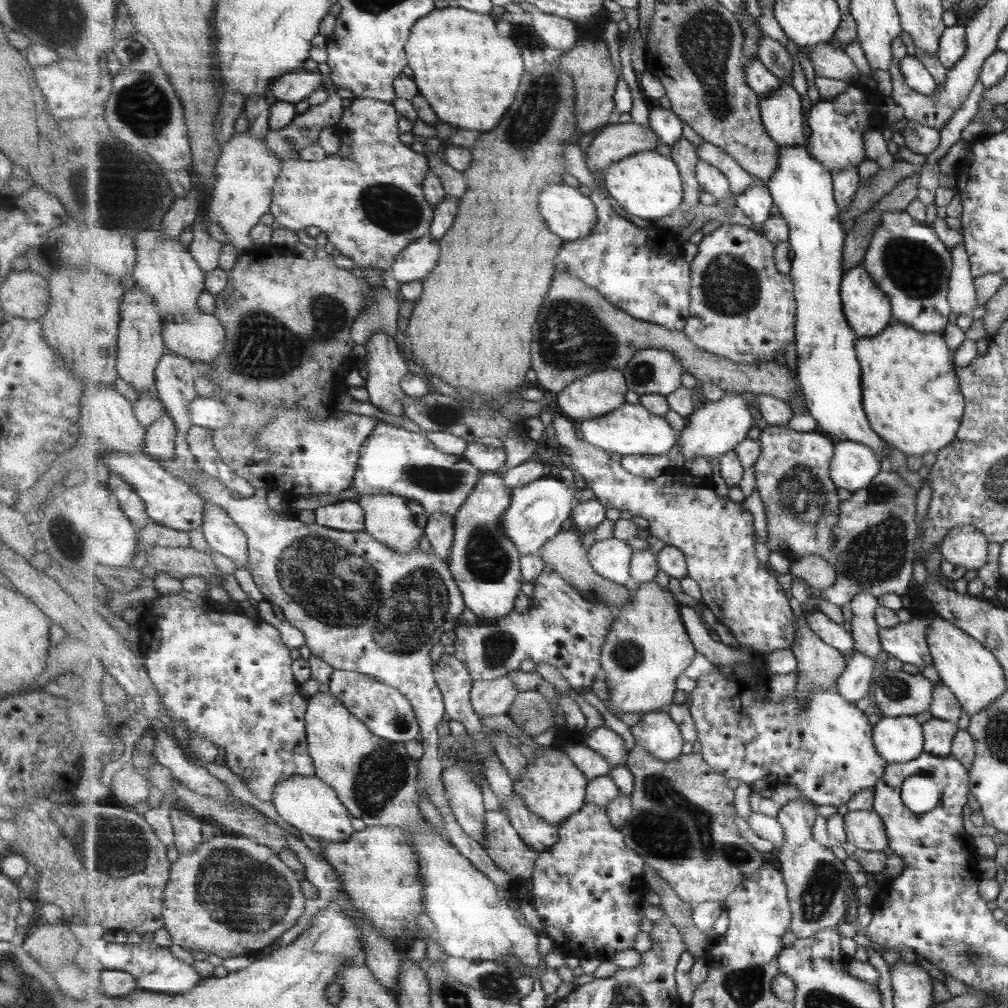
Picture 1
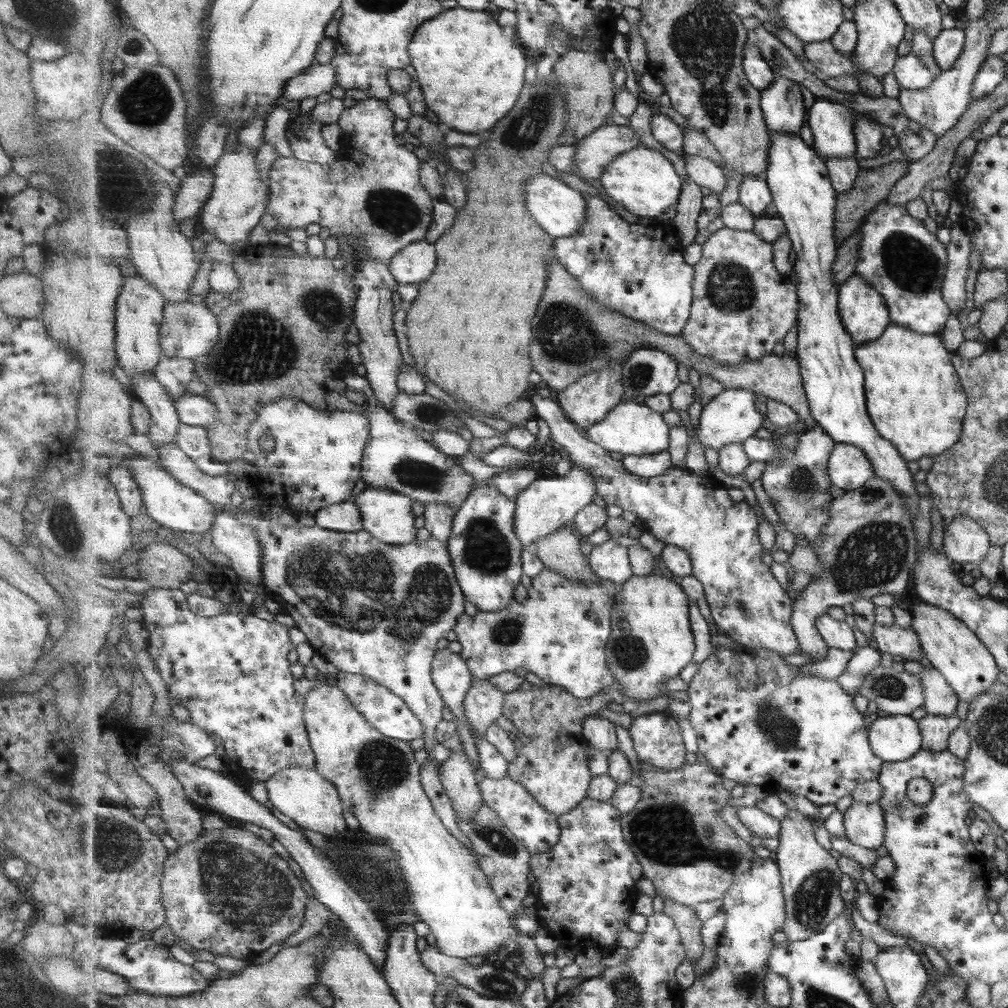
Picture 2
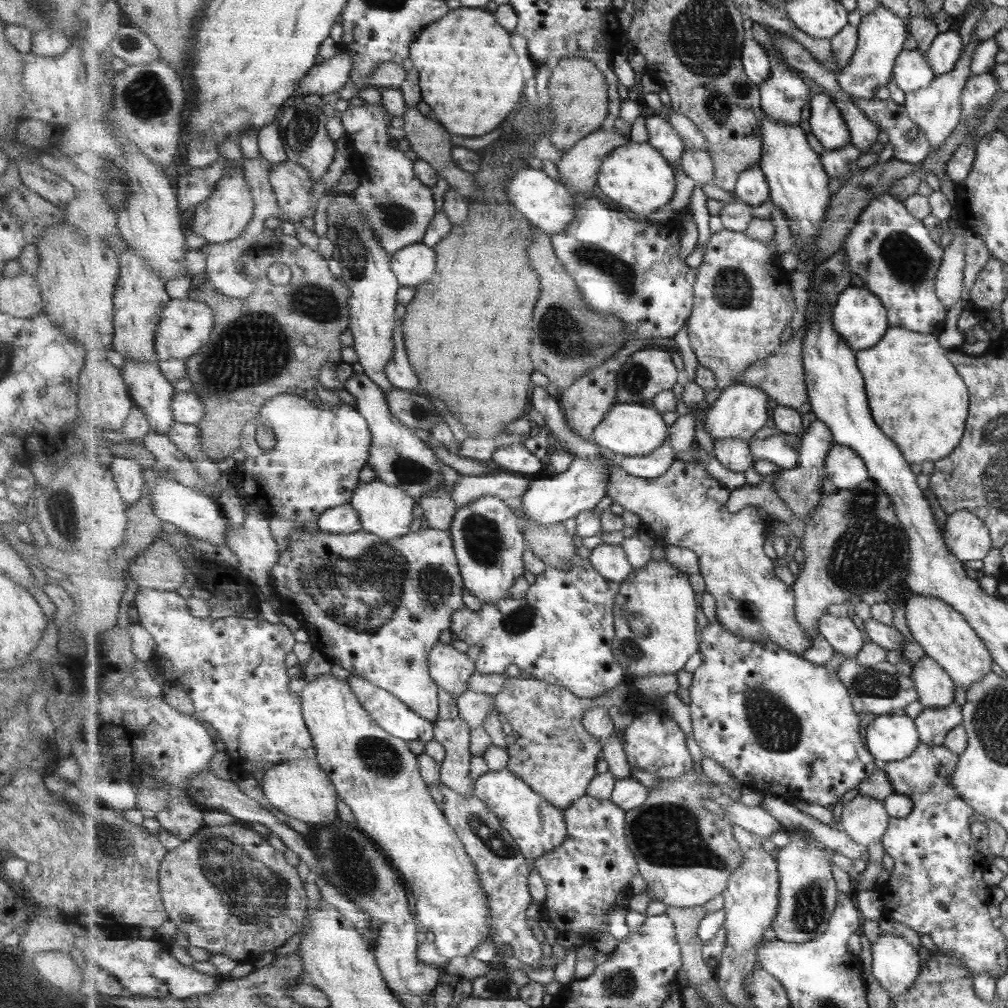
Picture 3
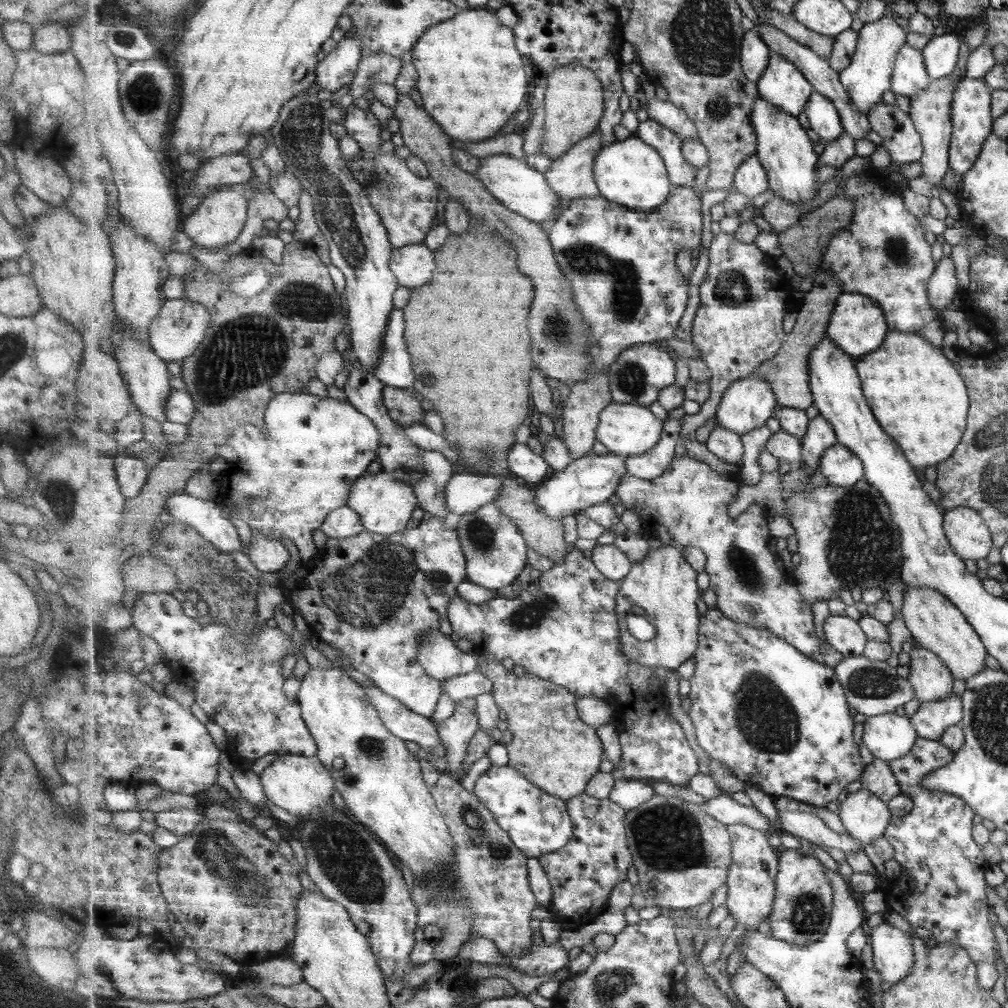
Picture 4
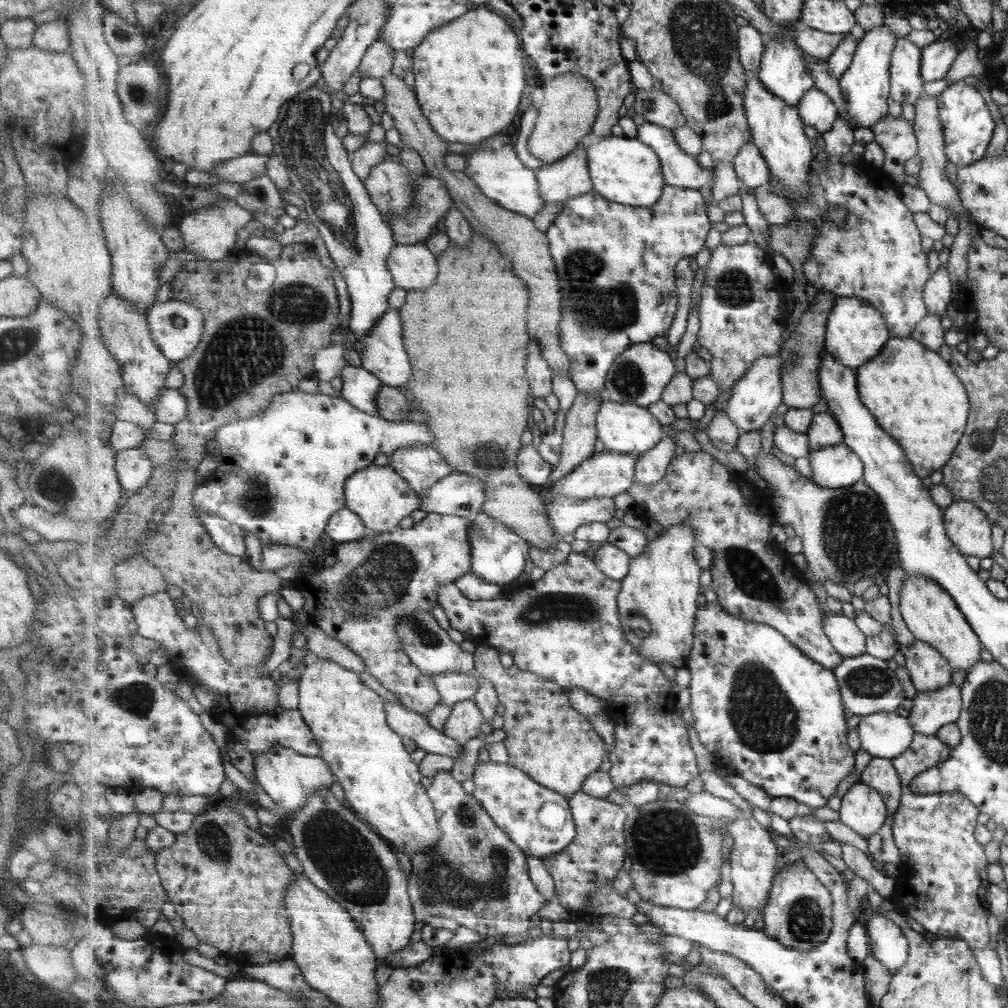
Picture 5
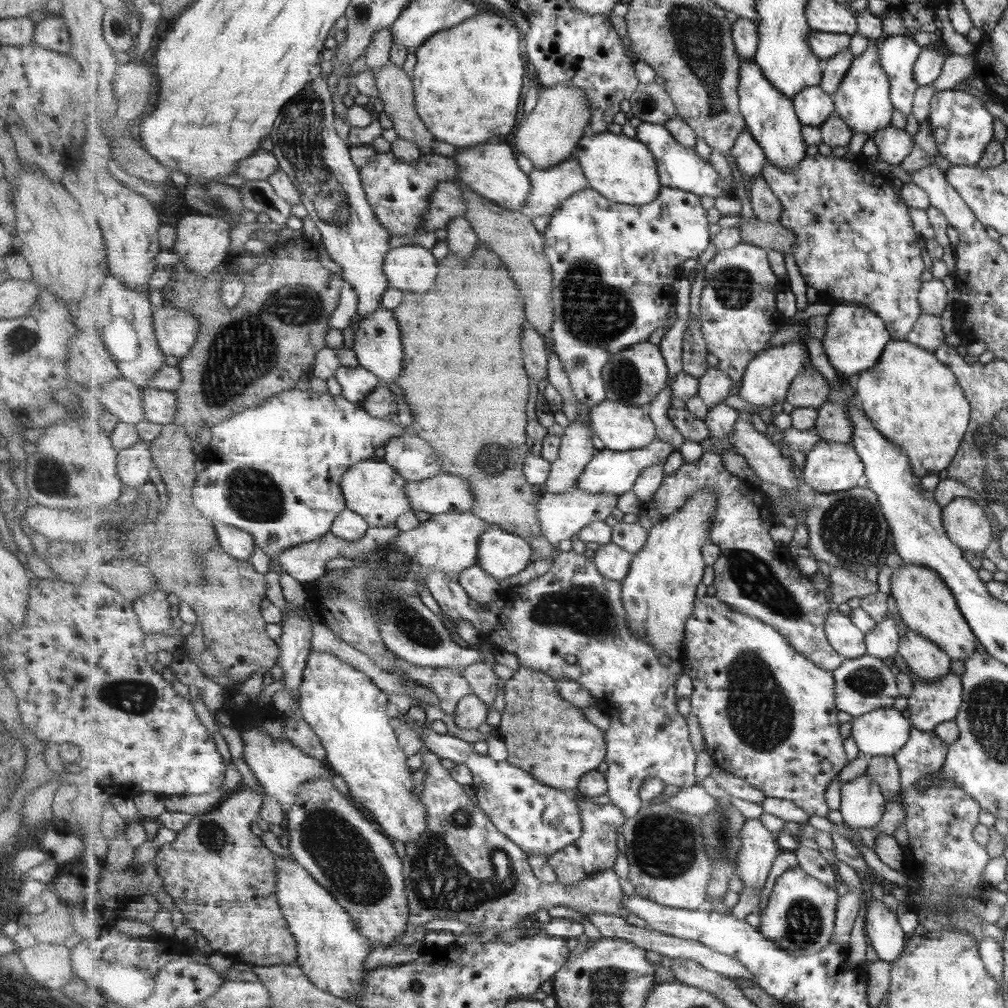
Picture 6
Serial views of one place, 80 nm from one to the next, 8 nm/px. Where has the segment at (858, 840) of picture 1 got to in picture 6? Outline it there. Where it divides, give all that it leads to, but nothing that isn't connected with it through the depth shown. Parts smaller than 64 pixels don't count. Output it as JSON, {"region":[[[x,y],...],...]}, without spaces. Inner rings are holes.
{"region":[[[866,773],[841,787],[840,810],[845,824],[855,831],[880,824],[886,805],[880,786]]]}

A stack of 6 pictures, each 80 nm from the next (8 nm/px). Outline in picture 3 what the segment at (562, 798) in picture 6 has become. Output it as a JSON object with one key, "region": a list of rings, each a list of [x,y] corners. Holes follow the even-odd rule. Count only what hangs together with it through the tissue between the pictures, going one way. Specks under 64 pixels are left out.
{"region":[[[351,675],[347,681],[354,693],[387,733],[403,740],[433,740],[435,724],[419,716],[405,702],[388,690],[362,676]],[[508,768],[490,770],[484,774],[483,779],[475,785],[474,795],[483,799],[483,802],[486,802],[491,810],[499,815],[503,826],[513,835],[523,854],[531,860],[559,848],[569,837],[565,810],[543,798],[531,788],[530,783],[519,778],[517,774],[513,774]]]}

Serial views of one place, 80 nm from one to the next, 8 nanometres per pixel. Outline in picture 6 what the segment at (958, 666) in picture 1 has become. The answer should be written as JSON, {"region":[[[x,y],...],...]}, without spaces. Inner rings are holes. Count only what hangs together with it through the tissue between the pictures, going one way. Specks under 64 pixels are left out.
{"region":[[[903,564],[891,573],[890,596],[895,599],[899,617],[905,627],[939,647],[951,660],[969,659],[975,651],[975,639],[958,610],[955,598],[939,575],[924,566]]]}

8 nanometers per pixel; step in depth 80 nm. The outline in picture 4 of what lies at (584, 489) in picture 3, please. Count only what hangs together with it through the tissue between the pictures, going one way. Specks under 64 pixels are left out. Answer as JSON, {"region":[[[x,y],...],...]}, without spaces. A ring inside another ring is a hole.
{"region":[[[589,452],[575,459],[567,470],[555,473],[547,480],[535,486],[535,502],[551,518],[561,520],[574,516],[582,510],[605,502],[609,496],[616,494],[620,478],[627,475],[624,457],[610,452],[607,455],[595,455]]]}

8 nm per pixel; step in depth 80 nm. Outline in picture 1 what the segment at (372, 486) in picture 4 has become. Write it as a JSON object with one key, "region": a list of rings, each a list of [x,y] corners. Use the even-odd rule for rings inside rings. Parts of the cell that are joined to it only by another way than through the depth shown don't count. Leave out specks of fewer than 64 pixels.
{"region":[[[371,494],[358,497],[357,500],[366,511],[366,531],[385,546],[399,554],[409,554],[421,546],[421,538],[426,532],[417,526],[416,514],[411,510],[407,498],[391,494]]]}

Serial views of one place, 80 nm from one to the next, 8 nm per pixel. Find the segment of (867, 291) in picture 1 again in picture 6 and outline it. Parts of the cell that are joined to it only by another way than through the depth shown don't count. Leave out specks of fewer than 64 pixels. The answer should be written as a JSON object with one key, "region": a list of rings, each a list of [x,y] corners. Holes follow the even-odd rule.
{"region":[[[853,301],[832,302],[827,320],[828,327],[823,342],[830,363],[837,372],[847,375],[852,381],[879,362],[887,343],[892,339],[886,322],[874,310]]]}

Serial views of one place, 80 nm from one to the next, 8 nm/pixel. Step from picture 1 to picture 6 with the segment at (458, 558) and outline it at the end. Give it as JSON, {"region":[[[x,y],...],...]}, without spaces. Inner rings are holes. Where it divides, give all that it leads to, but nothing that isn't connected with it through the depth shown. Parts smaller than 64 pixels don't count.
{"region":[[[489,523],[480,536],[478,564],[497,581],[523,572],[534,556],[530,541]]]}

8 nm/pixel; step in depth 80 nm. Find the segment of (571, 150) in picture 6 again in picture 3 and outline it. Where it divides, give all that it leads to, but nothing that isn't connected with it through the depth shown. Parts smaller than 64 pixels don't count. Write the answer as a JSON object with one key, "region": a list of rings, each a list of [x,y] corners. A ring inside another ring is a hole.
{"region":[[[565,57],[553,68],[548,83],[553,112],[552,145],[564,153],[602,129],[610,114],[610,84],[606,74],[585,57]]]}

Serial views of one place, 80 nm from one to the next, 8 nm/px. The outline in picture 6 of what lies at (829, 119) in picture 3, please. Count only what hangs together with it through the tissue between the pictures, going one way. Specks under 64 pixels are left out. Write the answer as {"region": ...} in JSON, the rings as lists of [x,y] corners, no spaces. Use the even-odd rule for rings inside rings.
{"region":[[[810,86],[794,99],[798,118],[805,126],[821,127],[836,112],[836,104],[821,86]]]}

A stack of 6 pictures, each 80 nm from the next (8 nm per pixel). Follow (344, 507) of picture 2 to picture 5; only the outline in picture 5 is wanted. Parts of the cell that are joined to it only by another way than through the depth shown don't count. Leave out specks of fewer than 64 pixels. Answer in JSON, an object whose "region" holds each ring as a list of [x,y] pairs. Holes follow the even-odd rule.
{"region":[[[346,506],[331,517],[325,532],[334,542],[346,543],[365,537],[367,529],[363,519]]]}

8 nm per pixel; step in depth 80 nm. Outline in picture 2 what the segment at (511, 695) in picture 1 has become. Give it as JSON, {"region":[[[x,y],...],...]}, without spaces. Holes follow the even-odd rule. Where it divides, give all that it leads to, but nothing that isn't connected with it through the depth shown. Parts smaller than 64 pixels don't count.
{"region":[[[476,680],[466,698],[466,725],[473,737],[486,737],[497,718],[504,716],[507,693],[489,681]]]}

